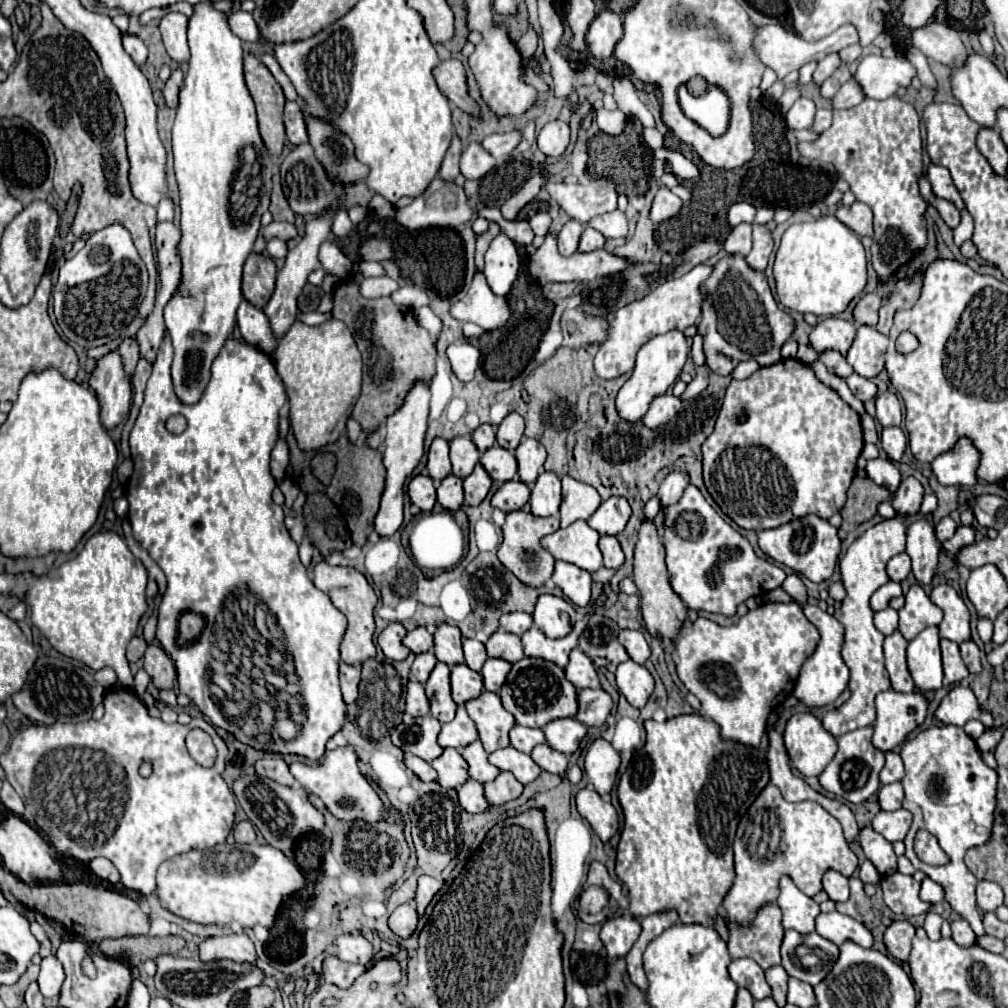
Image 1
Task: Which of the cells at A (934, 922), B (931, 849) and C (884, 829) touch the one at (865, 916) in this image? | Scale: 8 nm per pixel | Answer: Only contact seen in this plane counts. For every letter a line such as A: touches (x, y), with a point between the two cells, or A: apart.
A: apart
B: apart
C: apart

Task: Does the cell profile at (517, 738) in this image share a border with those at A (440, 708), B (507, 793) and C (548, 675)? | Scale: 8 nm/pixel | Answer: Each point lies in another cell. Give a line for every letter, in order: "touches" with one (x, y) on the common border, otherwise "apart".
A: apart
B: apart
C: touches (528, 726)

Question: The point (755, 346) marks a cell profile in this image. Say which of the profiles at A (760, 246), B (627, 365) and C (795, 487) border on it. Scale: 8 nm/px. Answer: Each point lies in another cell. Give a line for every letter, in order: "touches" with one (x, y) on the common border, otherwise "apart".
A: touches (751, 267)
B: touches (704, 294)
C: touches (771, 363)

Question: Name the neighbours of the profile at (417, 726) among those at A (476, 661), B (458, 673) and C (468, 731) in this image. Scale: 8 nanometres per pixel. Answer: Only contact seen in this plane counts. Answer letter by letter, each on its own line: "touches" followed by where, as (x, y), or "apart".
A: apart
B: apart
C: touches (437, 738)

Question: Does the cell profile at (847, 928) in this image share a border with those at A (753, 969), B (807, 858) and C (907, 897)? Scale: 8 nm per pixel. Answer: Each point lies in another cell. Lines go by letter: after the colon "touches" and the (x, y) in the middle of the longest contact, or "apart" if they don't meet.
A: apart
B: apart
C: apart

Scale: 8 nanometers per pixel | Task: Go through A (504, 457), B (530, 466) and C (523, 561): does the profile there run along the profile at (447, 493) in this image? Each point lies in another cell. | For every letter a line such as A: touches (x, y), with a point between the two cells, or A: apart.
A: apart
B: apart
C: apart

